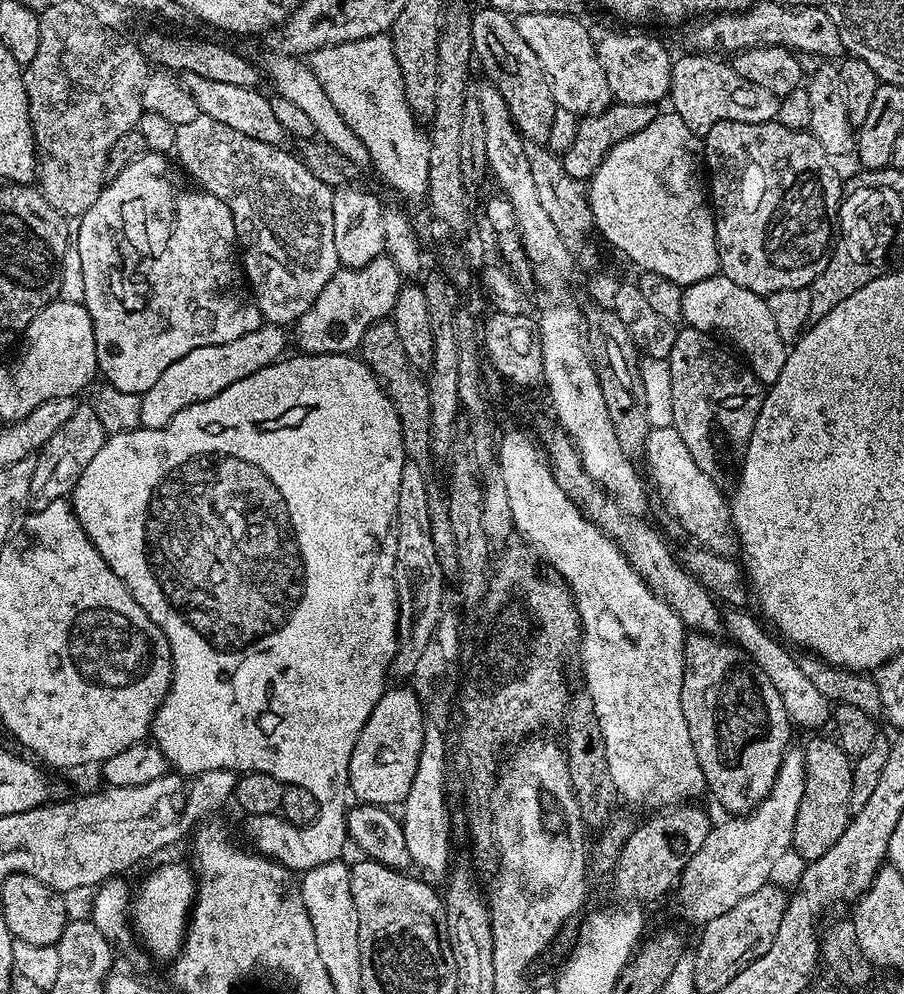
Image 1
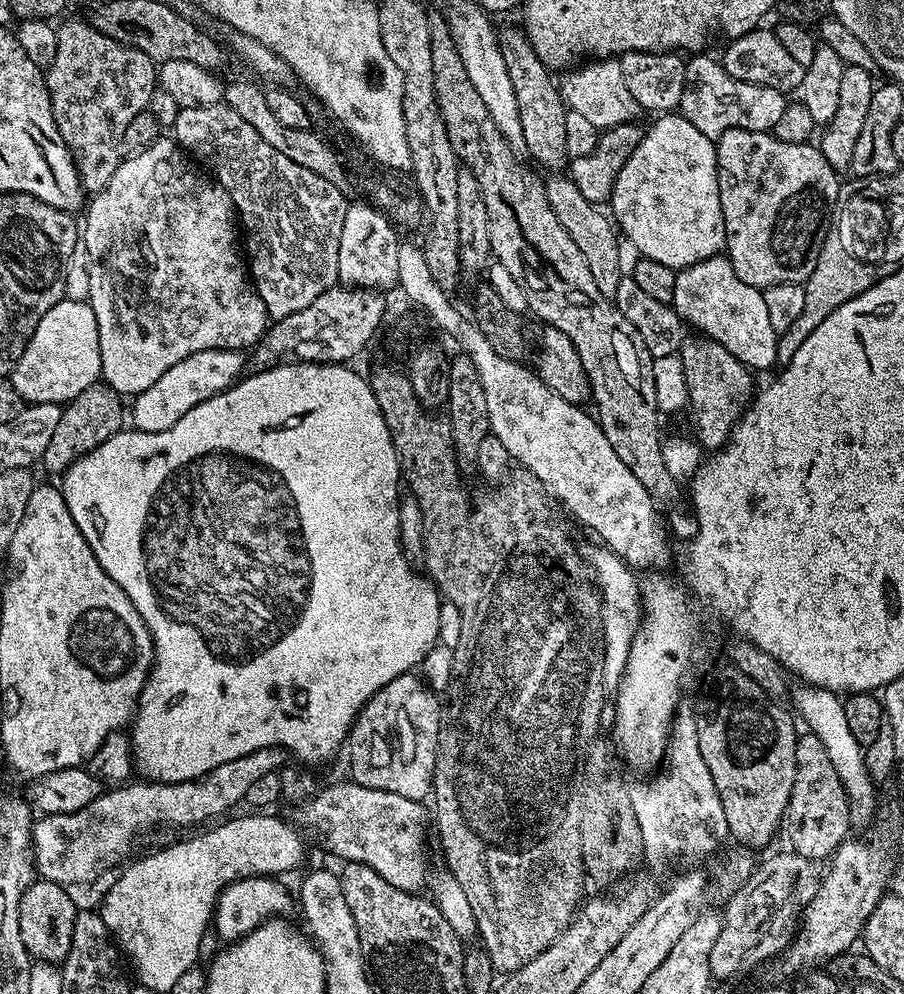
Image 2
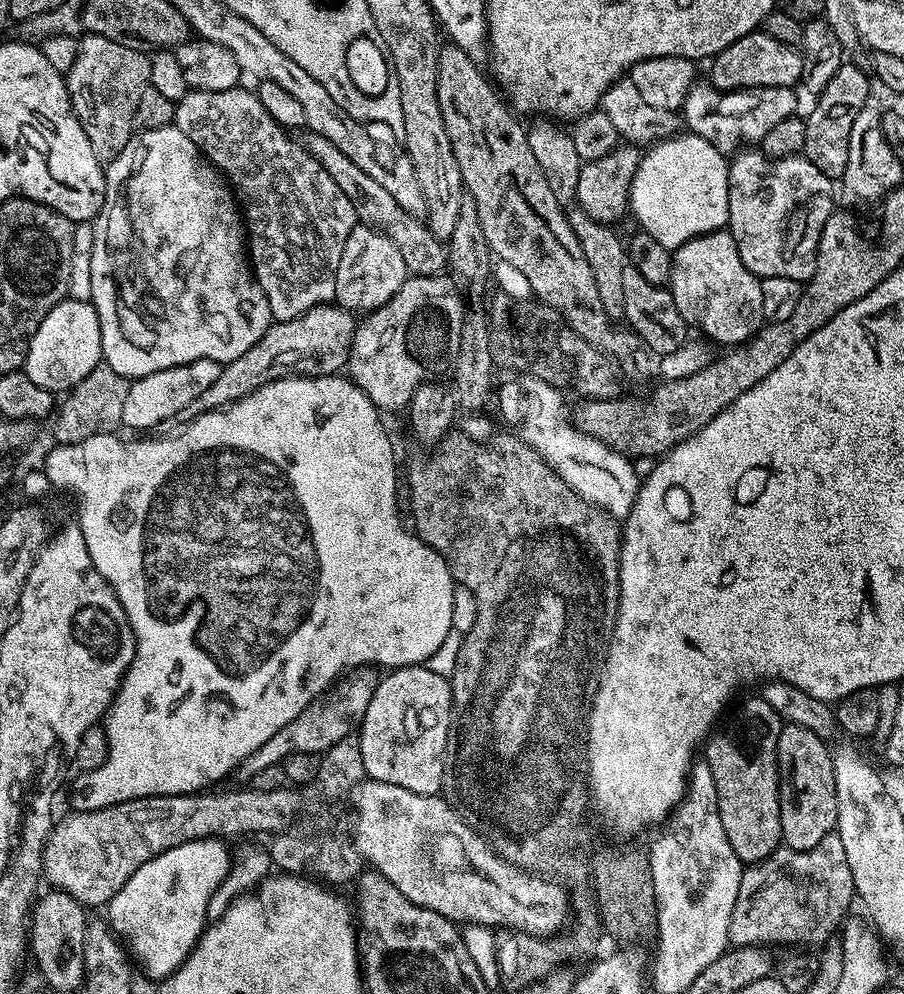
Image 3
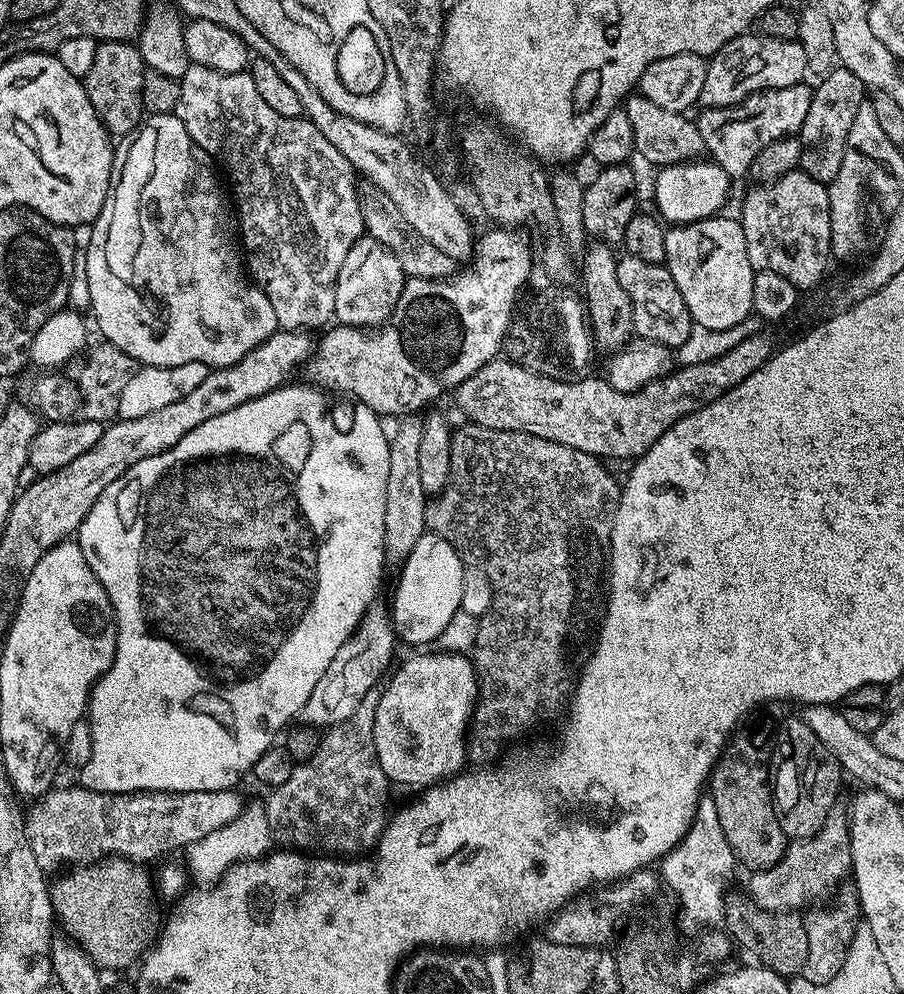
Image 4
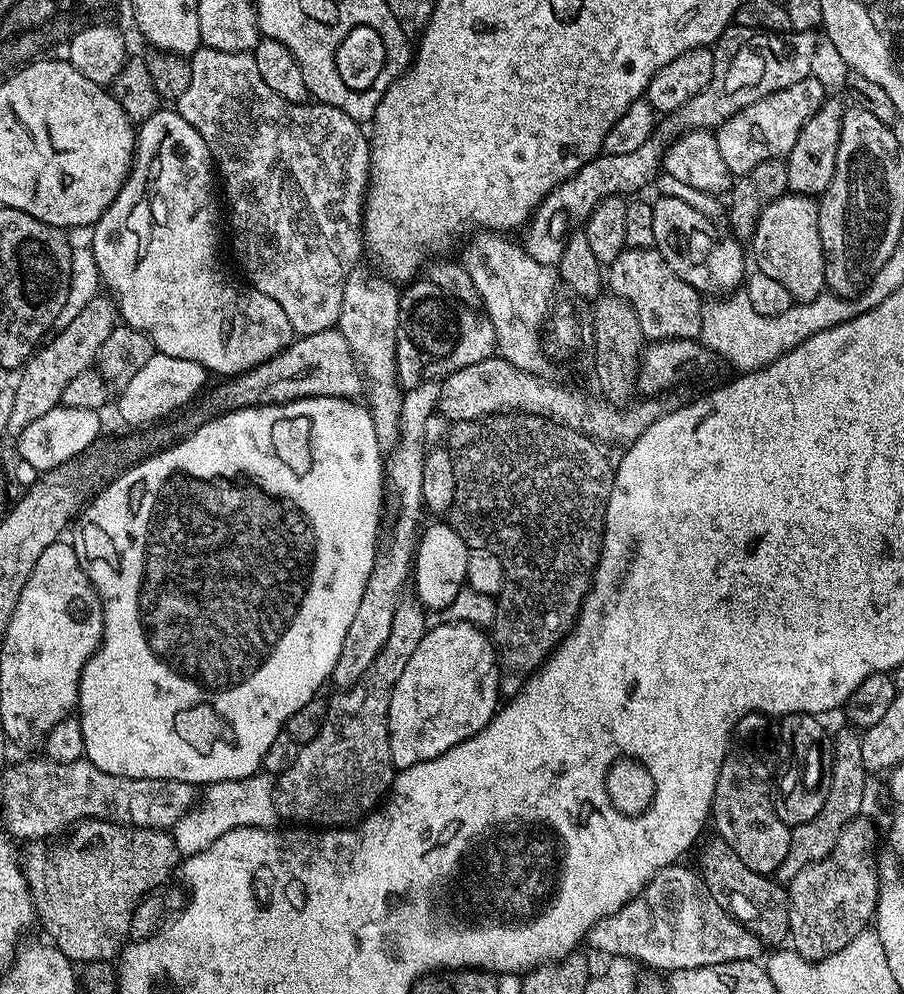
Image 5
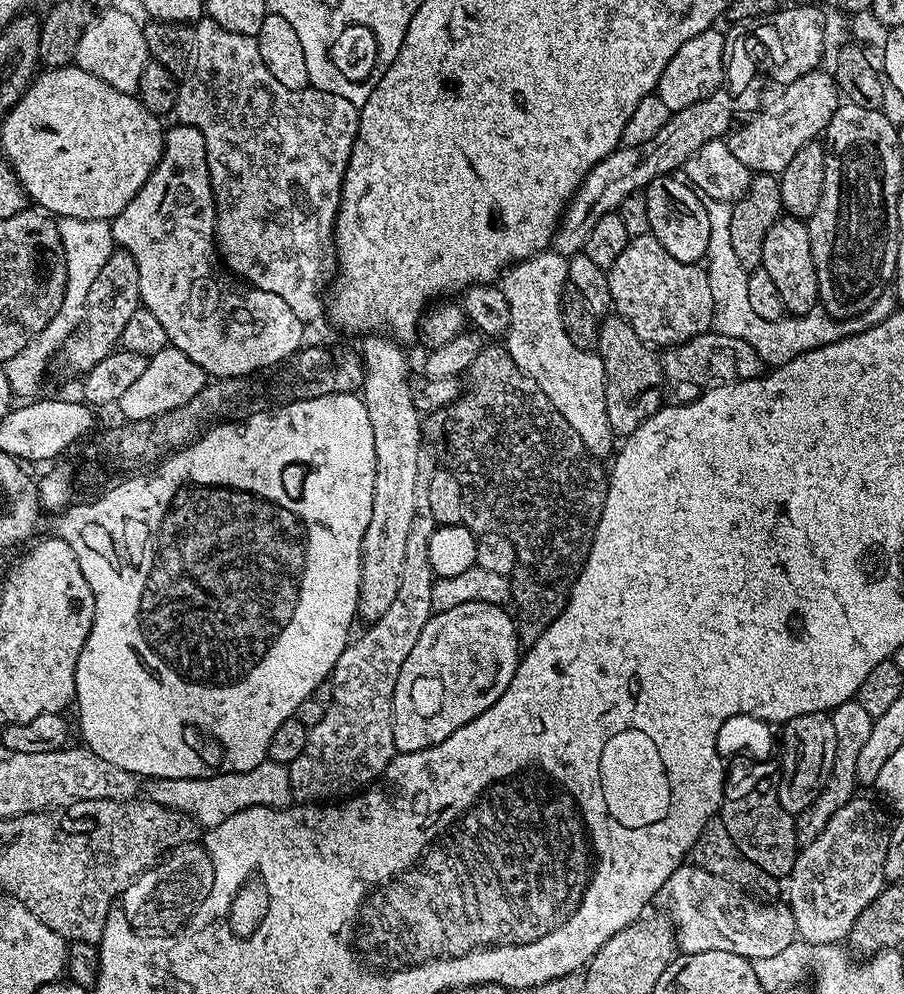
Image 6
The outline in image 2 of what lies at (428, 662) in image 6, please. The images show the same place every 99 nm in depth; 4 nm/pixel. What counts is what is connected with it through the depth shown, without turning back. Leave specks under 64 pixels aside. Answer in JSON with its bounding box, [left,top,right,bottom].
[346,674,439,801]

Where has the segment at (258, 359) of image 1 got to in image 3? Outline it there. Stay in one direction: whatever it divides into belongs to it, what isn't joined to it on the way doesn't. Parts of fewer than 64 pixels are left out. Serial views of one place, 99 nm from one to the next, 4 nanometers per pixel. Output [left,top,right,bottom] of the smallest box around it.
[122,360,221,428]

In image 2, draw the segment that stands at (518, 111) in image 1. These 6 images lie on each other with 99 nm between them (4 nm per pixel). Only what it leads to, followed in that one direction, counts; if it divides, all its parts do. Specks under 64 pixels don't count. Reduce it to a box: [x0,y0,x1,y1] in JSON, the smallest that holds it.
[496,27,570,170]

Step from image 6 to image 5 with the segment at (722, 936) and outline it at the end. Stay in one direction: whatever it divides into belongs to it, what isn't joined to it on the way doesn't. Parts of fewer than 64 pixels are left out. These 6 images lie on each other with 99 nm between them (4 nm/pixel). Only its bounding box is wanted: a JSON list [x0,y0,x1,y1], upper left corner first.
[586,862,754,974]

